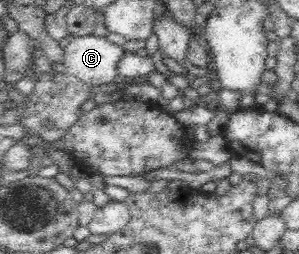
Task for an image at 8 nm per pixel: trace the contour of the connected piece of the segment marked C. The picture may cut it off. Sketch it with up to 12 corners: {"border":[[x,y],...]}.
{"border":[[78,36],[64,48],[65,72],[85,85],[119,76],[123,45]]}

